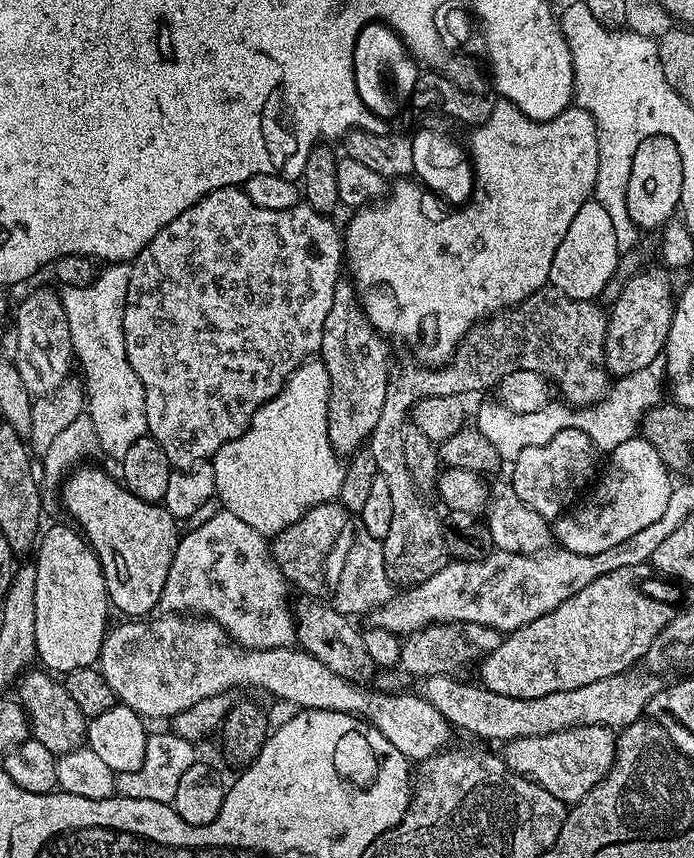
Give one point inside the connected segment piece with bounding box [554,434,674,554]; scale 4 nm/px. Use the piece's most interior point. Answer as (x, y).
(635, 490)

